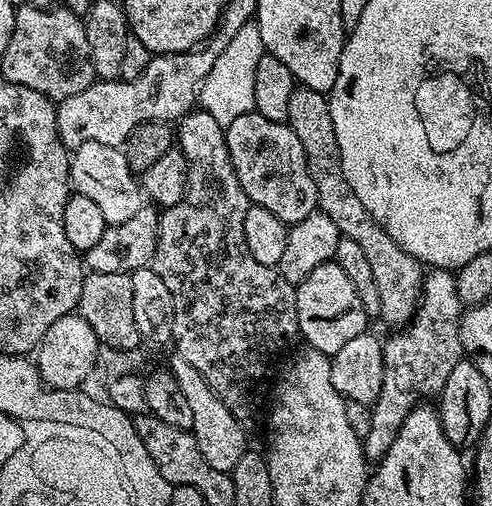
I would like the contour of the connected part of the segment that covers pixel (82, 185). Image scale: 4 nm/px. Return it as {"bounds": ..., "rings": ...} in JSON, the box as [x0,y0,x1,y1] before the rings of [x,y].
{"bounds":[70,142,144,225],"rings":[[[84,142],[73,149],[70,157],[70,183],[77,195],[96,202],[104,213],[107,225],[128,222],[132,214],[144,207],[144,193],[139,177],[128,166],[128,158],[121,147],[113,148],[104,142]]]}

